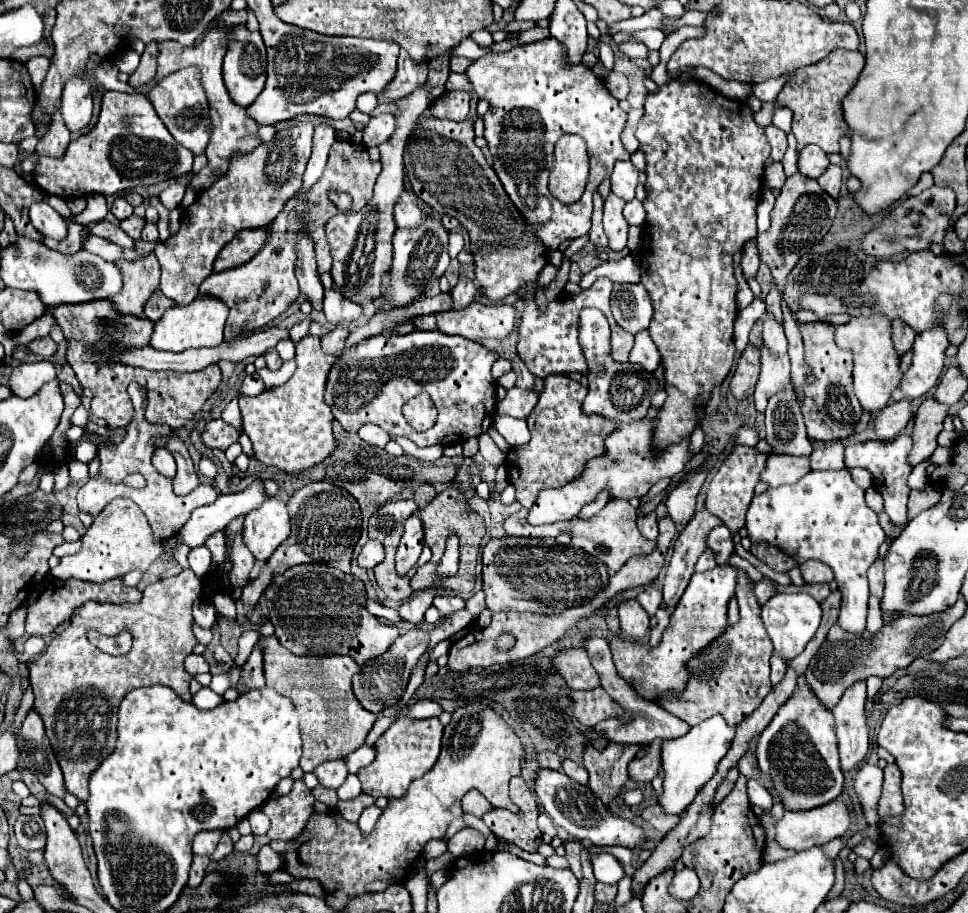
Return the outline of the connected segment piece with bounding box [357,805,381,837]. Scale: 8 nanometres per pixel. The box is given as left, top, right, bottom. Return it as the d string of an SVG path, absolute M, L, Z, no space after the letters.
M371 805L371 807L367 807L363 813L361 813L361 817L359 817L359 829L361 829L361 833L367 837L367 835L371 835L373 833L373 829L375 829L375 823L377 823L377 819L379 819L379 815L381 815L381 809L377 807L377 805Z

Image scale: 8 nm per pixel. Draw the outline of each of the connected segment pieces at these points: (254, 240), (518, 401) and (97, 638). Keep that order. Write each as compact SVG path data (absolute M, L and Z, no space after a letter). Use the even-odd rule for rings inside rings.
M265 229L239 231L239 235L221 249L221 253L215 259L213 269L215 271L225 271L225 269L233 269L237 265L247 263L259 251L259 247L265 239L267 239Z
M513 387L507 391L507 397L497 403L497 413L511 415L515 419L527 419L537 405L539 395L533 389Z
M89 629L87 631L87 637L89 637L89 641L95 645L95 647L99 647L101 651L105 651L105 653L109 653L109 655L121 655L121 653L127 653L129 649L131 649L131 641L133 641L133 637L131 637L131 631L127 629L123 629L119 635L115 635L115 637L107 637L107 635L101 635L97 629Z

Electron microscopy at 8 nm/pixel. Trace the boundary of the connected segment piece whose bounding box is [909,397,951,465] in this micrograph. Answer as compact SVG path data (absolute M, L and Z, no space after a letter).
M933 397L923 399L919 411L915 413L915 427L911 433L913 449L909 455L909 463L917 465L937 449L937 435L943 429L943 419L947 417L949 409L949 405L943 405Z

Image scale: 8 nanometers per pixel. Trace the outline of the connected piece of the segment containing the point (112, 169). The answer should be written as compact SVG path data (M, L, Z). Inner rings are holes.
M105 91L97 125L89 133L71 141L63 157L45 157L37 151L27 157L37 159L33 181L45 193L63 199L85 197L89 193L113 195L137 185L153 185L189 173L193 165L193 155L189 155L189 151L169 135L147 95L129 95L119 91ZM125 115L133 115L133 127L121 127L121 119Z

